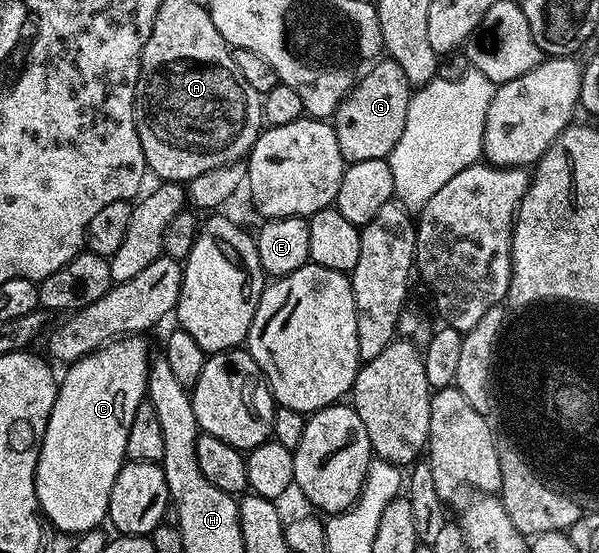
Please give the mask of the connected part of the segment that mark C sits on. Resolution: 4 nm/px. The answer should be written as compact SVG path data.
M133 334L111 340L81 360L73 360L67 365L65 372L68 373L59 377L54 410L50 410L36 463L36 497L47 523L60 532L95 532L101 527L100 523L108 520L110 490L114 490L114 478L118 478L118 470L126 462L130 426L138 406L145 403L148 391L150 355L144 339L143 335Z

